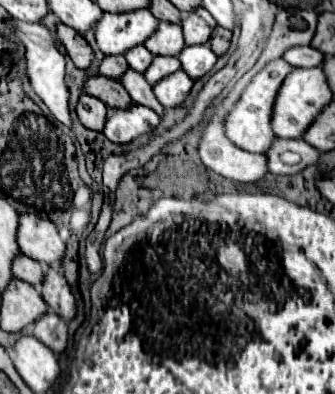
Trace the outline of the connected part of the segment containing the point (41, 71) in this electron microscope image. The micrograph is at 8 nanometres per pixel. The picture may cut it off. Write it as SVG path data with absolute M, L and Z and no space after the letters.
M16 23L16 35L22 39L24 47L26 47L26 59L28 59L28 77L30 83L34 87L34 91L42 97L42 101L48 105L48 109L54 113L54 117L64 123L66 127L72 127L72 115L70 115L70 89L64 81L66 77L66 59L64 55L58 51L54 33L50 29L46 29L44 25L38 23Z

